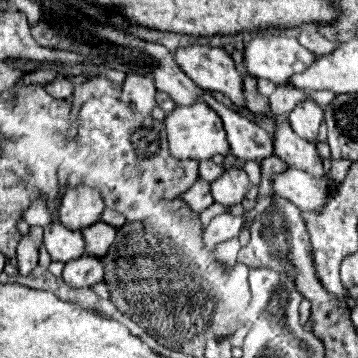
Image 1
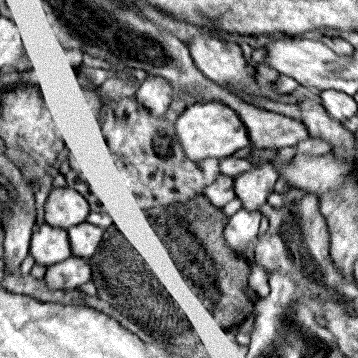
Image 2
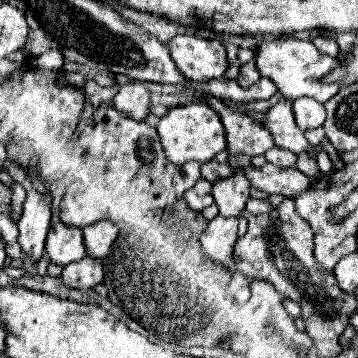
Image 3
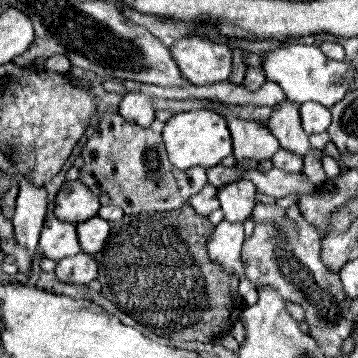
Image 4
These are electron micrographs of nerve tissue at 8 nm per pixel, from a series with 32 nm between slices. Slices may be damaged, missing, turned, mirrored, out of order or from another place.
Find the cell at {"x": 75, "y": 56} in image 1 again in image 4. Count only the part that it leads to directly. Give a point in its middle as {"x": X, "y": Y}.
{"x": 8, "y": 36}

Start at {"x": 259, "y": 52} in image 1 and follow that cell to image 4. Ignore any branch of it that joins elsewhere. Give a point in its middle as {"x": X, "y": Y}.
{"x": 326, "y": 81}

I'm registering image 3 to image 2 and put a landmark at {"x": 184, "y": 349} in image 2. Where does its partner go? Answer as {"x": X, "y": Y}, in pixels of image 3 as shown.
{"x": 194, "y": 352}

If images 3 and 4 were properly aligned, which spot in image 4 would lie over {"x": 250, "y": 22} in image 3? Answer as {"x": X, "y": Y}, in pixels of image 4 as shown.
{"x": 256, "y": 27}

